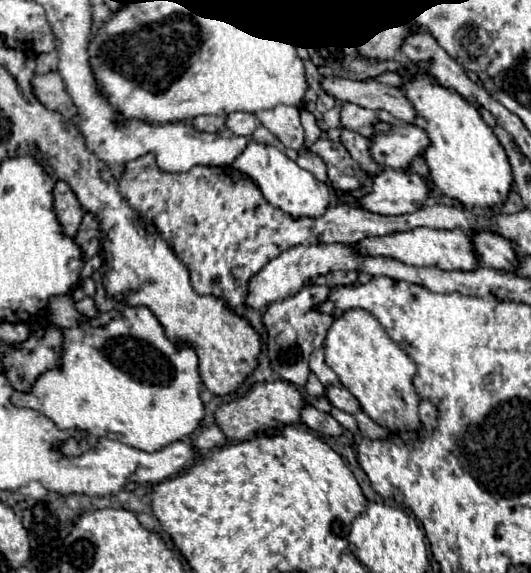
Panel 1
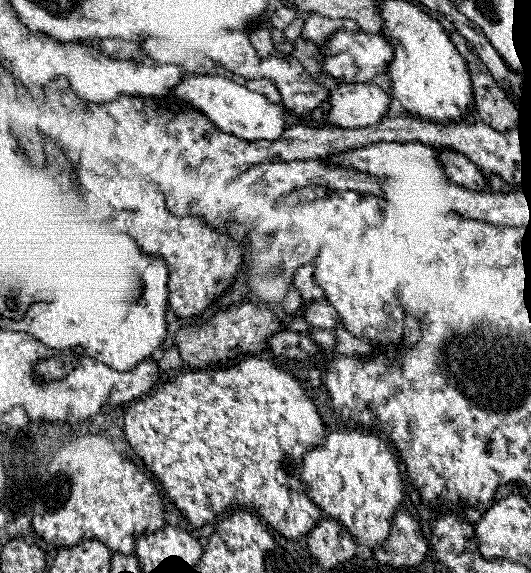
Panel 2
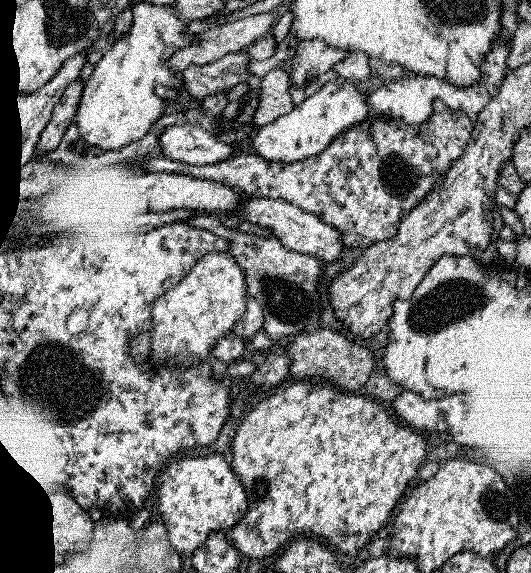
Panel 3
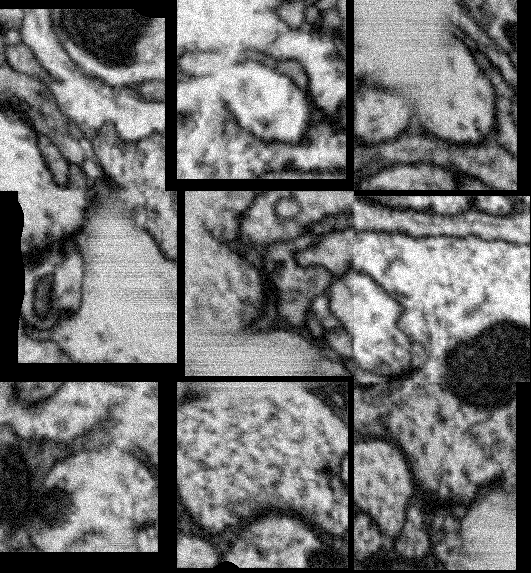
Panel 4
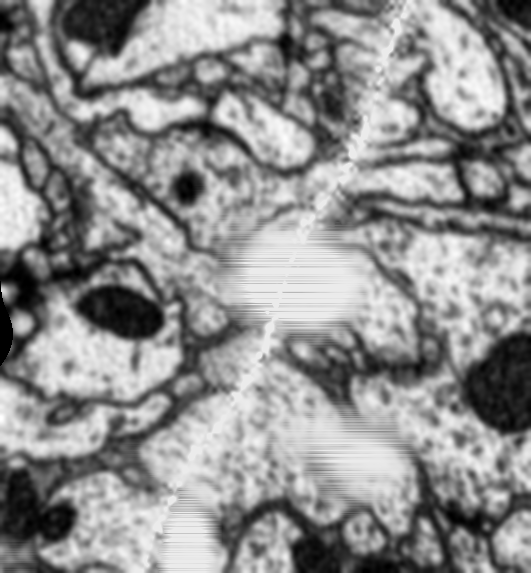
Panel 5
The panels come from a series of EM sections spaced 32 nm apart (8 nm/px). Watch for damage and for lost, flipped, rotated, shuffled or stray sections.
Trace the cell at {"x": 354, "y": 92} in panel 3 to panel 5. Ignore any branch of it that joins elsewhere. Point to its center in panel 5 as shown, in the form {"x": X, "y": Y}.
{"x": 270, "y": 137}

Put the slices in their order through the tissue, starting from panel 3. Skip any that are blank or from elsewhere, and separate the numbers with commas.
3, 5, 1, 2, 4

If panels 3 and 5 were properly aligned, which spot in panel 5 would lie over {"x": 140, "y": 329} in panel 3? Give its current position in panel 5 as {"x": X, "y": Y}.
{"x": 432, "y": 328}

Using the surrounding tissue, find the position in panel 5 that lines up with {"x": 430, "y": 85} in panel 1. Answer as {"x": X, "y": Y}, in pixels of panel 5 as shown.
{"x": 437, "y": 6}

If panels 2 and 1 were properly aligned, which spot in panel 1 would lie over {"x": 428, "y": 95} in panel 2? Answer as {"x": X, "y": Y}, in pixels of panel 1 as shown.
{"x": 471, "y": 184}

